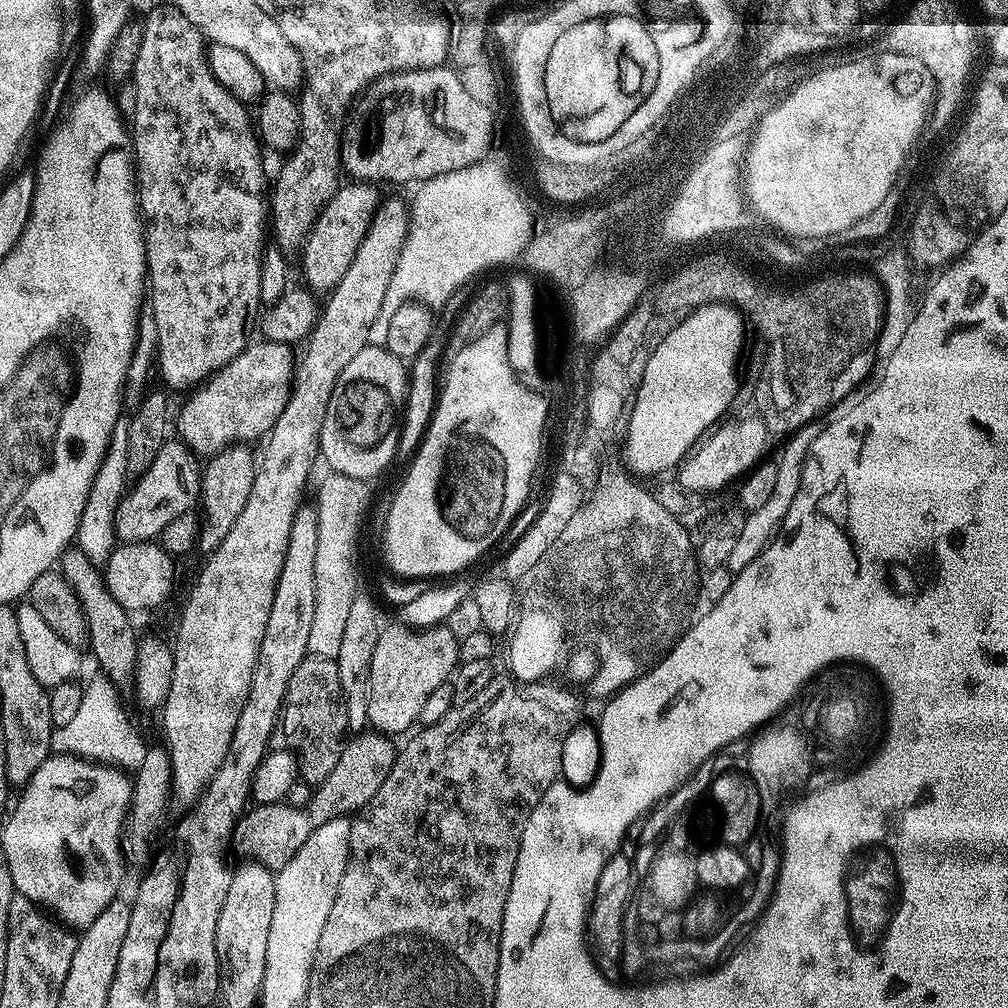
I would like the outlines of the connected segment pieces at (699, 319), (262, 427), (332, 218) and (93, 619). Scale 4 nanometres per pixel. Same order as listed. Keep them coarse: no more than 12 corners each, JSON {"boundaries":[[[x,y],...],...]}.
{"boundaries":[[[743,317],[670,330],[626,416],[633,477],[675,469],[732,408]],[[249,343],[174,416],[200,458],[267,437],[293,349]],[[345,183],[299,253],[309,292],[331,294],[376,213],[371,183]],[[78,546],[58,570],[80,599],[87,647],[117,686],[136,675],[133,617]]]}

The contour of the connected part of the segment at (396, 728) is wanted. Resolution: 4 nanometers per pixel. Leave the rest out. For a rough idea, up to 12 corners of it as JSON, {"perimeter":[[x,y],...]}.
{"perimeter":[[389,623],[370,663],[368,723],[396,738],[451,681],[448,626]]}

